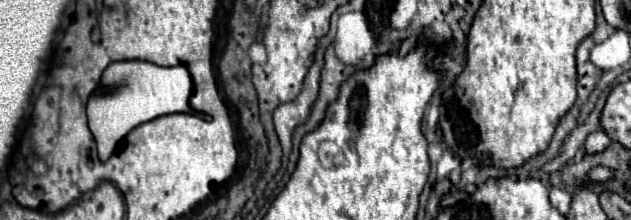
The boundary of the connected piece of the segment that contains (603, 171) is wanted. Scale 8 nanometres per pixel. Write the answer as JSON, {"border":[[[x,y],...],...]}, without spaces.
{"border":[[[593,167],[587,175],[587,179],[591,183],[607,183],[611,177],[613,177],[613,169],[609,169],[609,167]]]}

